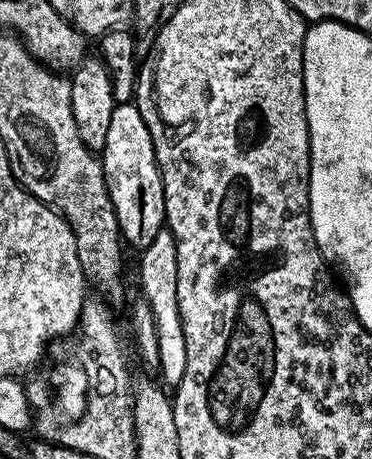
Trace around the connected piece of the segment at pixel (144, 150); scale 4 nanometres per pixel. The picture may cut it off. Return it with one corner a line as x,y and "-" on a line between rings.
136,103
119,104
111,114
111,127
107,129
107,142
100,161
105,167
107,190
111,194
111,206
115,206
122,241
134,250
151,246
155,234
166,227
165,195
151,134

